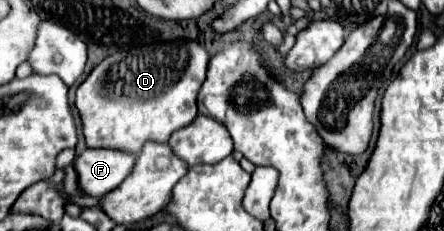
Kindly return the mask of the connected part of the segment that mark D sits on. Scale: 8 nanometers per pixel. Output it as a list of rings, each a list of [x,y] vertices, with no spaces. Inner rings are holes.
[[[163,42],[131,52],[121,52],[105,58],[87,80],[75,92],[75,108],[81,118],[81,128],[87,148],[117,148],[129,150],[129,154],[139,154],[147,140],[167,142],[169,136],[191,124],[197,116],[197,92],[205,82],[209,56],[205,48],[197,42]]]

